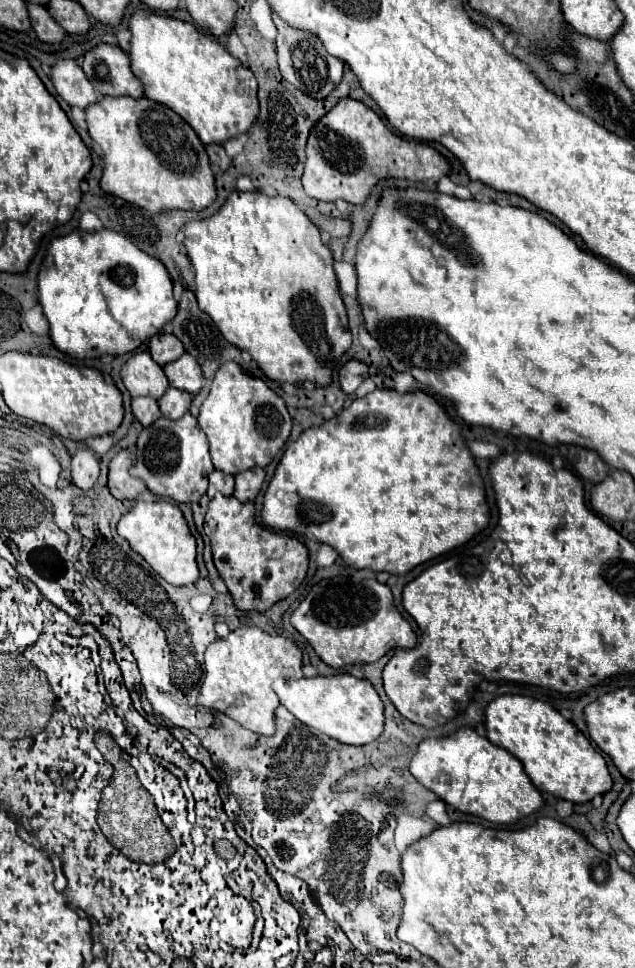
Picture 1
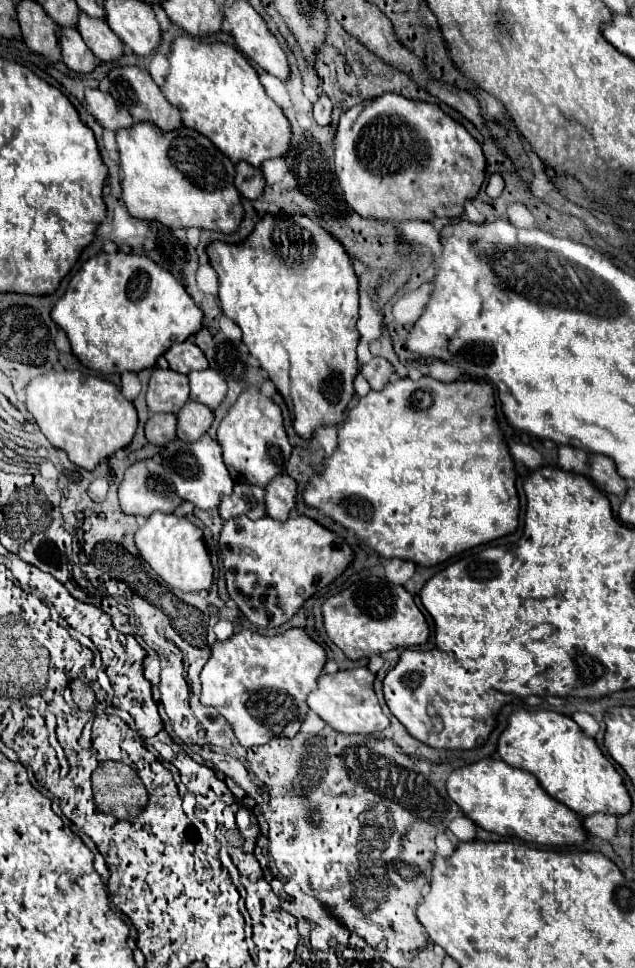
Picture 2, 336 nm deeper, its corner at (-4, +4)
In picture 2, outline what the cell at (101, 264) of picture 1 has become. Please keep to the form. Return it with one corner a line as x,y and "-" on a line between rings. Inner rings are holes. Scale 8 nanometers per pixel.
97,254
89,258
79,272
71,278
67,292
55,304
51,312
53,322
65,330
73,354
79,362
101,374
123,374
123,372
141,372
153,368
157,358
165,354
173,342
183,342
189,336
197,334
203,326
203,312
185,292
185,288
173,278
171,272
157,266
147,256
139,254

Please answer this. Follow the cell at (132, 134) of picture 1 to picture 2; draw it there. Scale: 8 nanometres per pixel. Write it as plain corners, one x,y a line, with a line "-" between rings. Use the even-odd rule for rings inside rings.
139,122
127,130
119,130
117,144
121,154
121,170
125,174
123,200
133,218
155,220
167,228
195,226
201,230
215,230
223,234
237,232
245,210
241,206
241,194
233,184
235,164
221,150
217,150
211,140
185,126
171,132
161,132
151,122

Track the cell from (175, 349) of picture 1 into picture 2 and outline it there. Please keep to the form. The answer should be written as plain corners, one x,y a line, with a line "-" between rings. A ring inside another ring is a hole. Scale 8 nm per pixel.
193,338
185,340
181,344
173,344
167,352
165,358
169,362
169,368
181,374
189,374
193,370
205,370
209,368
205,354
195,346

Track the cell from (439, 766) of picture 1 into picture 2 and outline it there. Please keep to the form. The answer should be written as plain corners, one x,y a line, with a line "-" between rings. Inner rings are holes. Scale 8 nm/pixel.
485,758
455,770
447,780
447,792
467,818
501,836
513,836
543,846
575,846
583,844
587,838
581,816
551,798
533,774
519,768
515,770
503,760

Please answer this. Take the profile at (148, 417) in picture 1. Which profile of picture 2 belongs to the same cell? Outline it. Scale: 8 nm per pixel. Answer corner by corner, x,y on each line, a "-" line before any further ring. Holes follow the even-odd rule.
153,414
145,424
145,436
153,446
167,446
167,442
173,442
177,438
175,428
175,414

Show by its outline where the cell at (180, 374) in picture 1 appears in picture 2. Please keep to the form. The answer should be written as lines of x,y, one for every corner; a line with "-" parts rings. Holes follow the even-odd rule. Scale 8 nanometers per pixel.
215,370
191,372
189,384
191,384
191,400
201,402
211,410
215,410
227,394
227,382

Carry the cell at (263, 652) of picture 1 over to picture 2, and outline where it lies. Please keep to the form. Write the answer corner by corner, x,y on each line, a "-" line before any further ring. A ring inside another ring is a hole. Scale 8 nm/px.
291,628
279,636
263,636
255,630
241,630
225,642
211,646
211,658
201,672
201,702
215,708
231,726
241,746
251,748
267,744
271,738
293,738
305,720
309,706
305,702
309,688
317,686
317,678
325,666
327,654
303,628

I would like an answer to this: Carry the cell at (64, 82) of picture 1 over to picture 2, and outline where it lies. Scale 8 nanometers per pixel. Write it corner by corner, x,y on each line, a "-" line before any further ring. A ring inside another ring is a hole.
87,88
85,92
85,98
87,98
87,104
93,112
93,116
97,118
97,122
107,128
107,130
121,130
121,128
131,128
133,126
133,118
131,114
119,106
109,94
103,94
101,90
91,90

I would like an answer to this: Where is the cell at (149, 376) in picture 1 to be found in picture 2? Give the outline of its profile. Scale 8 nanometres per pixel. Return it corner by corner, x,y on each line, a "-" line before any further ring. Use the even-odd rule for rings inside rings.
153,370
147,390
147,408
151,412
177,414
189,400
189,378
173,370

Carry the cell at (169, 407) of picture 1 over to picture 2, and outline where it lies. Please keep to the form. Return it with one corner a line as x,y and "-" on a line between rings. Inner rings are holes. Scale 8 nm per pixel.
189,400
187,406
179,410
177,420
177,438
183,442
197,442
211,428
213,412
207,406

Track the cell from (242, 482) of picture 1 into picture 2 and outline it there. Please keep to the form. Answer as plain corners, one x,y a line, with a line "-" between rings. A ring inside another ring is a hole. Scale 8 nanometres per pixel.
279,474
265,490
267,490
267,514
275,520
287,520
291,510
295,508
297,482
287,474

